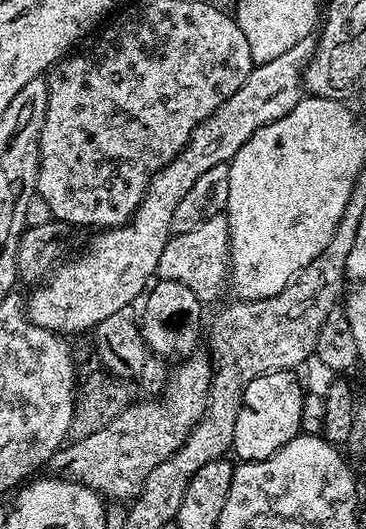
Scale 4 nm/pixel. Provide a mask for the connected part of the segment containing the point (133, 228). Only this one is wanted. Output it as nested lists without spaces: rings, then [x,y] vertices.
[[[310,34],[302,41],[298,41],[298,45],[286,49],[282,57],[274,57],[274,61],[255,64],[250,77],[240,86],[238,93],[234,93],[206,121],[197,125],[192,131],[188,146],[180,151],[178,157],[174,157],[174,161],[170,161],[170,165],[156,172],[131,220],[122,227],[110,227],[93,234],[96,236],[92,239],[92,248],[73,265],[72,271],[64,271],[61,275],[53,274],[52,287],[40,285],[33,290],[37,291],[33,293],[32,300],[29,303],[27,300],[26,303],[26,314],[32,323],[45,327],[47,331],[72,337],[75,331],[91,332],[102,321],[106,321],[106,317],[118,313],[118,309],[133,306],[137,302],[135,299],[139,300],[153,282],[158,269],[158,257],[162,257],[162,249],[166,249],[172,235],[172,218],[178,201],[182,201],[183,195],[190,190],[190,185],[194,185],[194,181],[198,181],[198,177],[202,177],[206,169],[214,169],[214,165],[231,163],[238,149],[242,149],[242,145],[246,145],[246,141],[250,141],[250,137],[254,137],[258,129],[278,121],[278,117],[286,117],[286,113],[290,113],[290,109],[294,109],[294,105],[300,103],[306,91],[302,72],[312,60],[312,54],[316,51],[316,41],[317,36]]]

